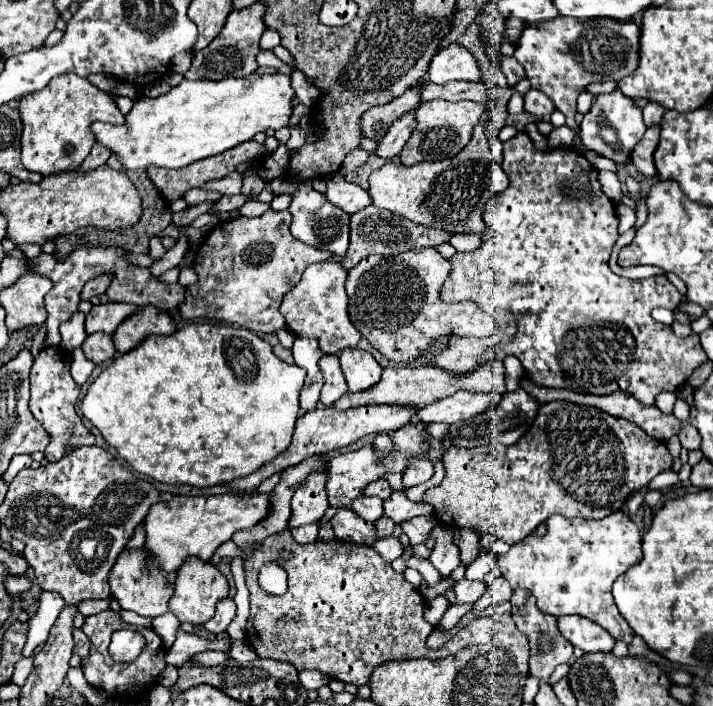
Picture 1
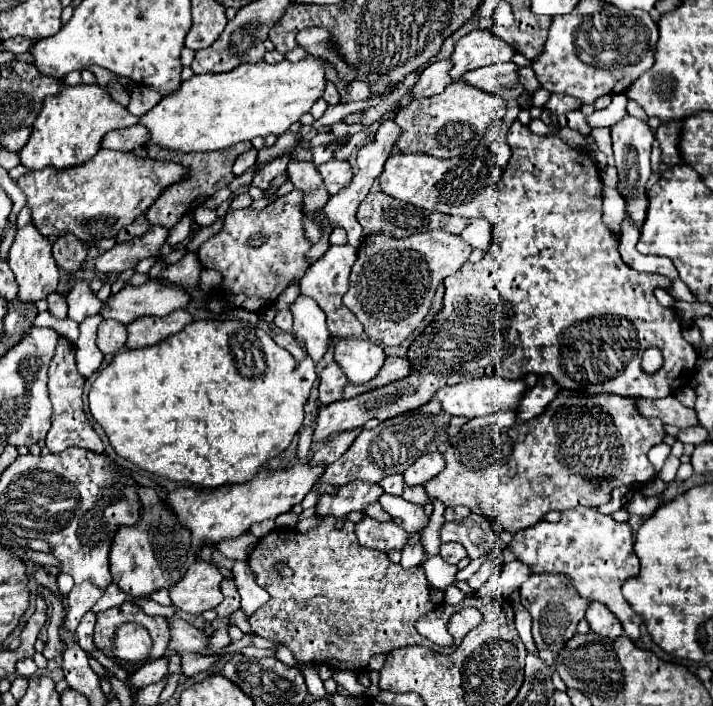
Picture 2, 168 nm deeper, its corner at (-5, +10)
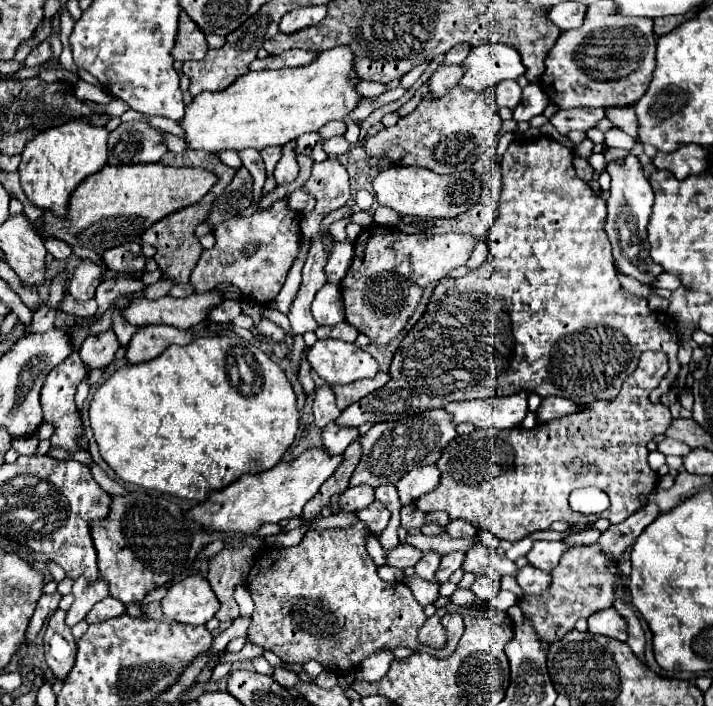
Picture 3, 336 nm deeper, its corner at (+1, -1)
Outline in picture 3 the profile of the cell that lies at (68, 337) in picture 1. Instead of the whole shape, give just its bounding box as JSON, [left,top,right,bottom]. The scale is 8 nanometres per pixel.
[68,259,106,301]

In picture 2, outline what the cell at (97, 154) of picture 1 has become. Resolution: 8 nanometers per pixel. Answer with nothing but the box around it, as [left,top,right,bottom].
[100,124,148,152]

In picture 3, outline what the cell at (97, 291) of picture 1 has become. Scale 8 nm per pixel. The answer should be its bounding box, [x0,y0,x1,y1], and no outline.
[104,243,146,271]

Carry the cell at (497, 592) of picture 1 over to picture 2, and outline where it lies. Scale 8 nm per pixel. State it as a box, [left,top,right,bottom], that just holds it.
[476,560,532,598]

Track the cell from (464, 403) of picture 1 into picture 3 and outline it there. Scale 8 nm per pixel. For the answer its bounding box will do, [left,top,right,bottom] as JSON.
[444,391,528,429]

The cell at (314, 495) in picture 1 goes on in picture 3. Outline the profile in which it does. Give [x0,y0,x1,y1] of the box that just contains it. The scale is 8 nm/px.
[322,423,358,455]

